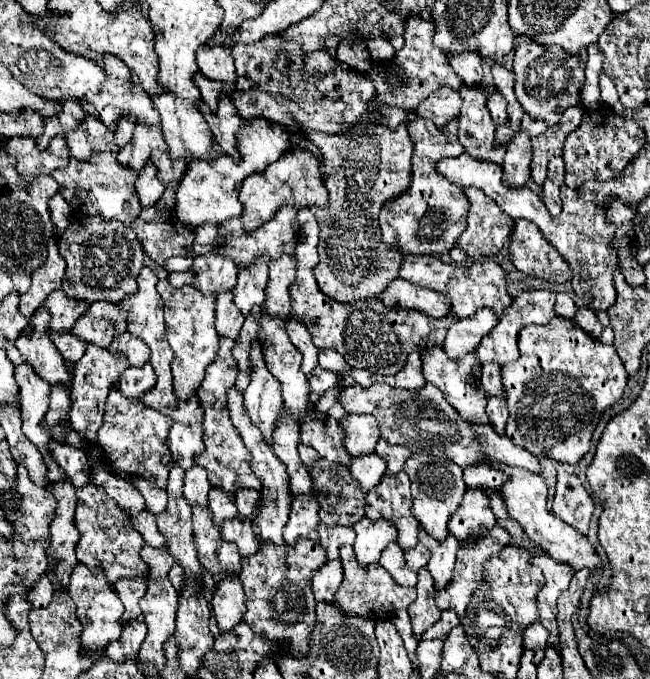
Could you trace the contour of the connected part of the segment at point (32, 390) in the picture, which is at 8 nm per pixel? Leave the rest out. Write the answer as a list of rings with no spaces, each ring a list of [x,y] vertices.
[[[8,344],[6,346],[6,356],[10,362],[14,362],[16,366],[16,382],[20,388],[20,410],[22,410],[22,432],[26,434],[26,438],[30,442],[34,442],[40,450],[42,456],[46,458],[48,464],[48,478],[50,478],[50,486],[54,486],[54,482],[58,478],[62,478],[64,470],[60,466],[56,466],[56,462],[50,458],[46,446],[50,442],[48,434],[40,428],[40,420],[46,414],[46,394],[50,392],[50,386],[46,380],[42,380],[34,368],[20,356],[18,348]]]

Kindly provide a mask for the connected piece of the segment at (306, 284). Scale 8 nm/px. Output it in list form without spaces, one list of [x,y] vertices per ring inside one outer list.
[[[302,208],[298,212],[298,224],[302,228],[302,238],[296,246],[296,258],[298,258],[298,276],[296,282],[290,286],[292,296],[292,312],[300,322],[304,322],[314,336],[314,344],[318,350],[334,350],[344,356],[344,360],[354,368],[366,368],[370,372],[380,372],[386,376],[398,374],[402,366],[406,364],[406,356],[412,350],[426,350],[428,348],[428,318],[418,310],[404,310],[400,306],[384,306],[380,298],[360,300],[360,308],[356,308],[356,302],[342,304],[332,298],[328,298],[316,284],[314,278],[314,266],[318,264],[318,224],[316,218],[310,214],[308,208]]]

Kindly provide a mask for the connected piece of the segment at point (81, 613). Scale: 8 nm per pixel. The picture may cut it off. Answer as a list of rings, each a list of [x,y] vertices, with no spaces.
[[[78,562],[70,574],[70,584],[68,584],[68,594],[72,596],[72,600],[76,602],[76,614],[78,620],[84,626],[82,632],[82,646],[90,656],[104,656],[104,648],[118,640],[122,634],[122,614],[124,614],[124,606],[114,590],[114,586],[106,580],[104,572],[98,568],[88,568],[82,562]]]

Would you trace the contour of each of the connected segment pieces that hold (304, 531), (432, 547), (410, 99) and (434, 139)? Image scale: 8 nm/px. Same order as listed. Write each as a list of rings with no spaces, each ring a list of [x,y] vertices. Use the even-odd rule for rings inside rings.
[[[298,494],[292,500],[290,518],[284,528],[284,540],[290,546],[298,540],[298,536],[306,536],[312,540],[318,538],[318,530],[316,530],[316,526],[320,522],[318,510],[320,510],[320,504],[314,498],[314,494]]]
[[[420,530],[418,538],[432,552],[432,558],[426,564],[426,568],[430,570],[430,574],[434,578],[436,590],[442,590],[446,586],[446,582],[450,582],[450,578],[452,578],[452,568],[454,568],[454,560],[456,560],[456,552],[458,552],[460,544],[452,534],[448,534],[448,538],[444,542],[436,542],[430,534],[426,534],[426,530]]]
[[[416,14],[416,16],[410,16],[410,18],[406,20],[406,32],[404,32],[406,44],[404,44],[404,48],[402,48],[400,52],[396,52],[396,56],[394,56],[390,62],[378,64],[380,68],[378,68],[376,72],[370,72],[370,74],[368,74],[368,76],[374,80],[376,88],[378,88],[378,96],[376,96],[378,102],[386,102],[386,104],[390,104],[390,106],[402,106],[402,108],[416,108],[416,104],[422,102],[422,100],[432,92],[432,88],[450,86],[450,88],[454,88],[454,90],[460,90],[460,86],[464,84],[462,78],[458,78],[458,74],[454,74],[454,70],[450,70],[450,64],[448,64],[446,54],[432,44],[434,30],[436,30],[434,24],[428,22],[428,20],[424,20],[424,18],[418,16],[418,14]],[[390,66],[392,66],[392,68],[400,74],[400,78],[404,80],[404,86],[402,86],[402,88],[392,88],[392,86],[388,84],[384,72],[386,72]]]
[[[414,118],[408,124],[408,136],[414,142],[412,154],[412,182],[406,192],[384,204],[380,212],[382,242],[396,244],[408,254],[442,254],[452,250],[460,234],[466,230],[468,218],[468,198],[464,190],[448,182],[436,172],[436,164],[442,158],[460,156],[464,148],[458,142],[458,118],[452,118],[442,128],[424,118]]]

